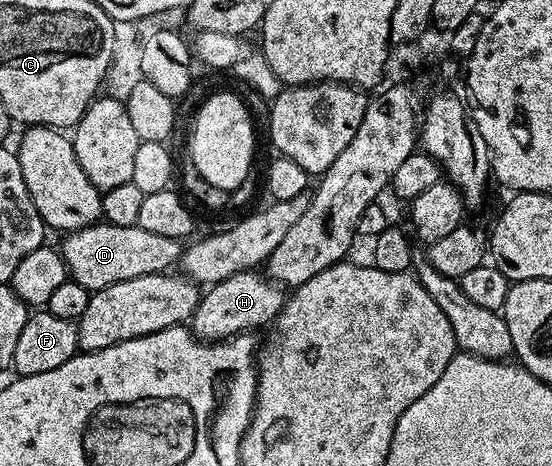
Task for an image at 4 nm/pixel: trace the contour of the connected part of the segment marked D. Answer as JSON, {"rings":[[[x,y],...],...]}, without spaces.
{"rings":[[[104,221],[70,231],[62,239],[65,240],[59,244],[59,252],[65,259],[68,274],[91,293],[119,281],[131,281],[131,277],[168,272],[180,264],[183,250],[182,240],[175,237],[163,237],[160,233],[147,233],[142,227],[111,225]]]}

